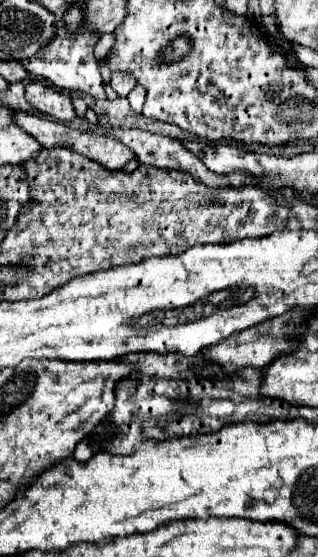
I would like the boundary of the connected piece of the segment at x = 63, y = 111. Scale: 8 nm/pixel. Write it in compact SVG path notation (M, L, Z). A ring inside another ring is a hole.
M40 82L26 84L26 100L32 104L32 108L36 108L40 114L48 118L54 118L60 122L72 122L76 118L70 98Z

